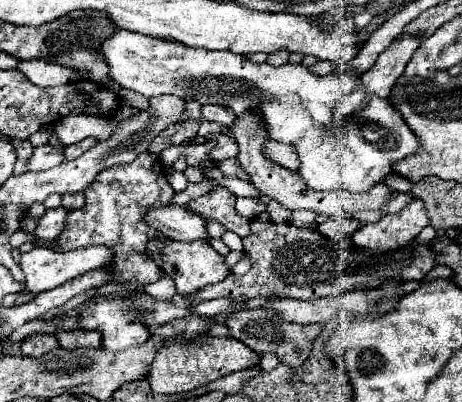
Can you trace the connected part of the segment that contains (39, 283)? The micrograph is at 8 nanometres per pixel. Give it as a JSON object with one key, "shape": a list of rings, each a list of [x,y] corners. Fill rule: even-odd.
{"shape":[[[100,245],[100,247],[84,247],[84,249],[76,249],[76,251],[52,251],[52,249],[44,249],[44,247],[36,247],[28,253],[20,253],[20,261],[18,265],[22,267],[22,273],[26,277],[26,291],[30,293],[42,293],[48,291],[52,287],[64,285],[66,281],[90,271],[90,269],[98,269],[108,265],[114,259],[112,249]]]}

